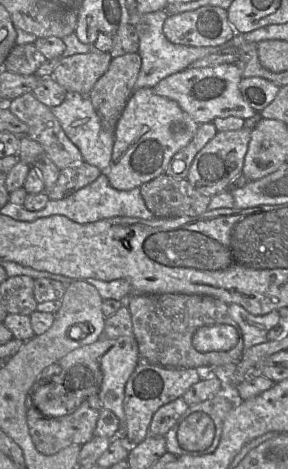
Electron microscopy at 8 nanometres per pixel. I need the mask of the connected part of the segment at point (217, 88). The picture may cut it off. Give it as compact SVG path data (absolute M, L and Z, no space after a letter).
M224 63L213 67L187 68L165 77L152 89L157 95L176 101L200 125L216 118L232 116L247 119L255 115L256 111L240 93L239 84L242 78L236 64Z

